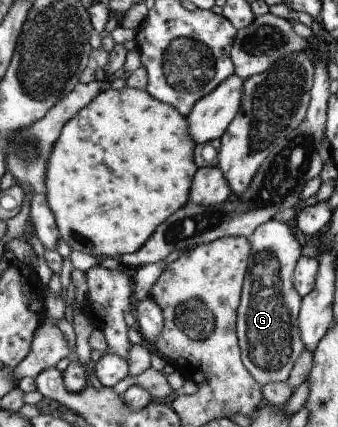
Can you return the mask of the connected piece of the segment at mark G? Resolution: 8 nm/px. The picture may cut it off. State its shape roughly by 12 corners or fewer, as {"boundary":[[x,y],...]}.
{"boundary":[[285,222],[247,237],[235,332],[259,384],[286,383],[305,349]]}

